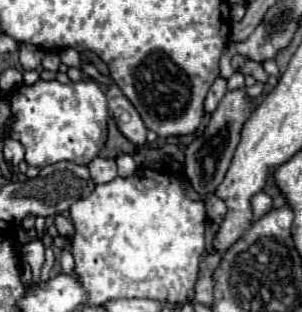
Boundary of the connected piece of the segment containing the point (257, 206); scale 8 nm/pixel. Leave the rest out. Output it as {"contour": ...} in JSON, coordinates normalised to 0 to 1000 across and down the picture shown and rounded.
{"contour":[[[864,612],[834,635],[831,660],[841,699],[858,702],[901,673],[901,635]]]}

